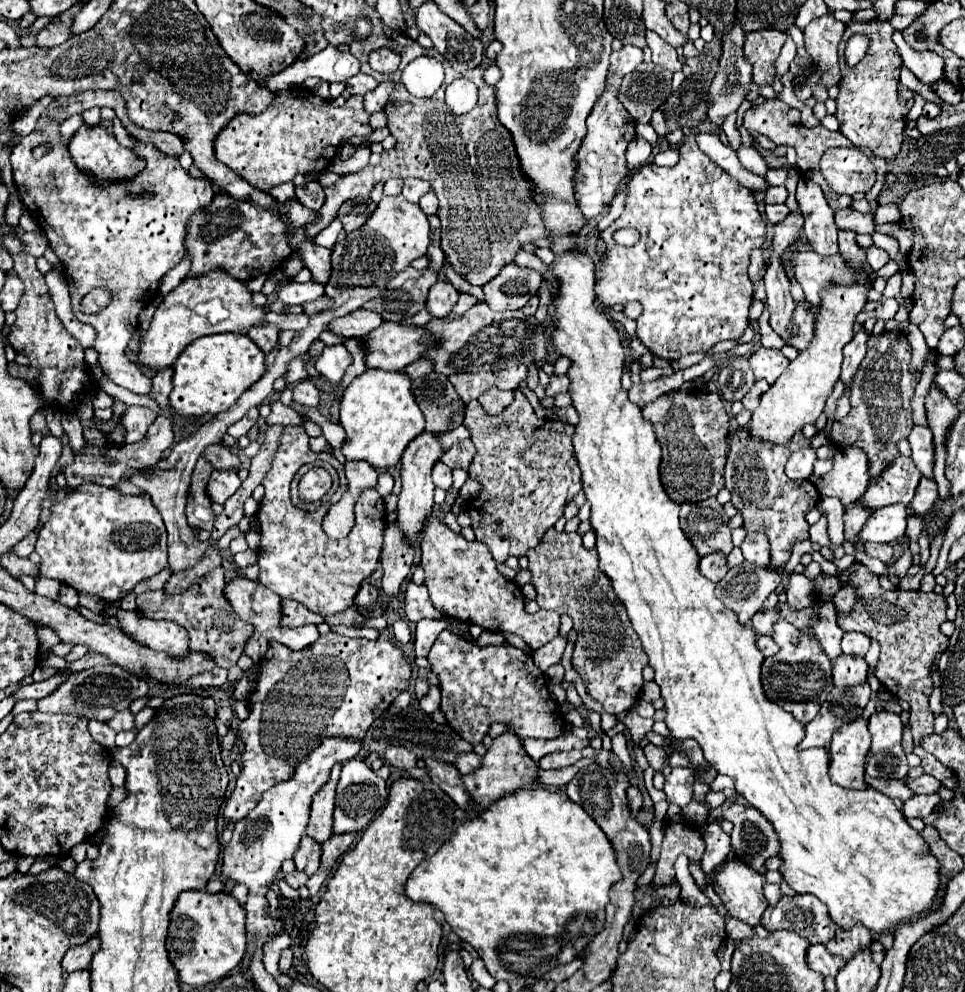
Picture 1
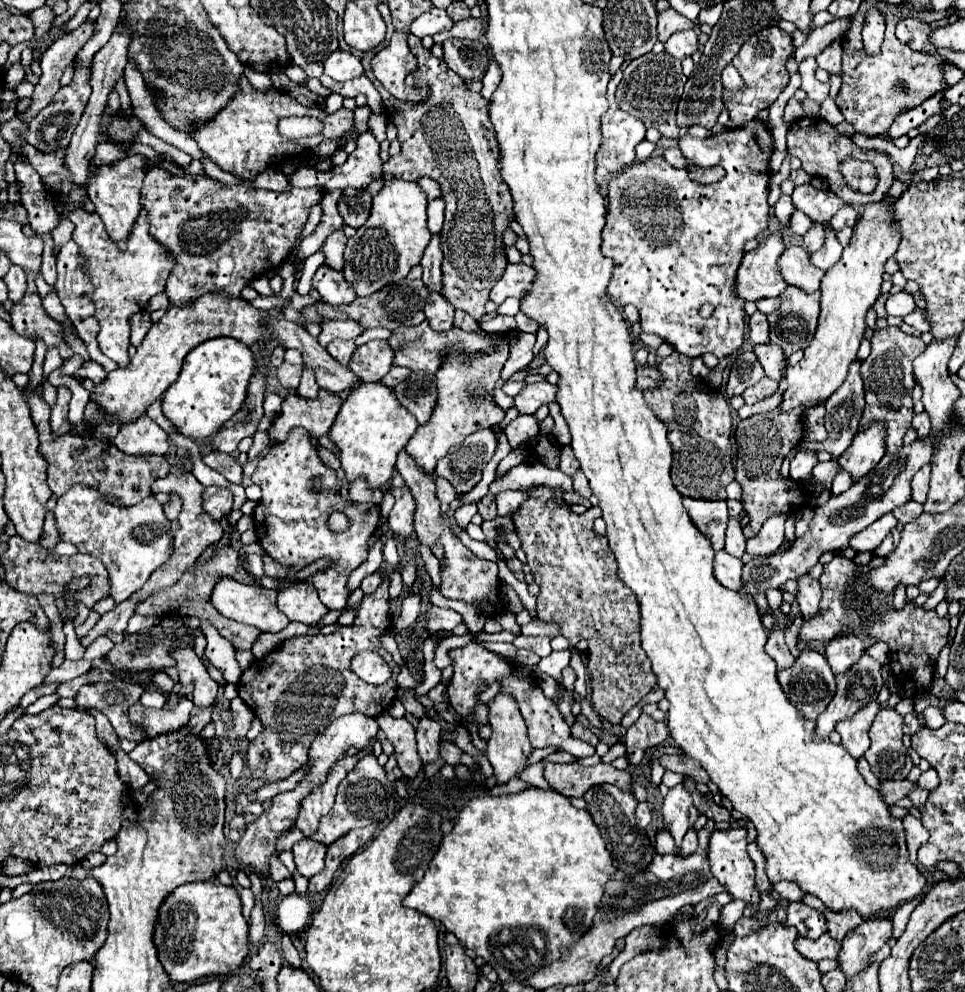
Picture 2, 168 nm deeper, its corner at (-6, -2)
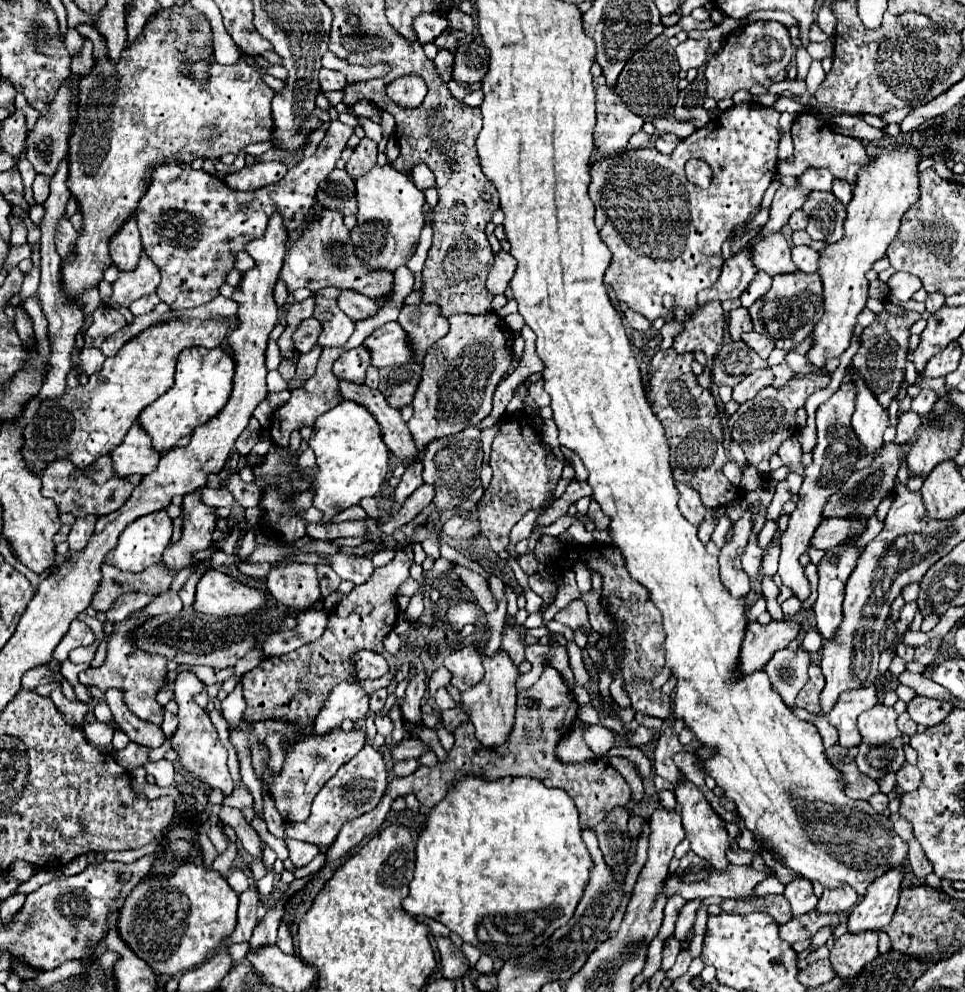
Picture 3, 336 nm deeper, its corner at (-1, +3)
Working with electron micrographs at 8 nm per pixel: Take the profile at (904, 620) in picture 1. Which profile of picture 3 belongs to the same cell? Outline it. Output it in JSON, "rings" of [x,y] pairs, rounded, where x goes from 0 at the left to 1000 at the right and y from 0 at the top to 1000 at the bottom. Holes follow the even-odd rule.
{"rings":[[[820,624],[813,626],[799,626],[795,630],[776,628],[776,636],[772,640],[772,648],[768,652],[768,674],[770,676],[784,676],[791,674],[793,668],[801,662],[803,656],[813,654],[828,638],[832,638],[832,630]]]}

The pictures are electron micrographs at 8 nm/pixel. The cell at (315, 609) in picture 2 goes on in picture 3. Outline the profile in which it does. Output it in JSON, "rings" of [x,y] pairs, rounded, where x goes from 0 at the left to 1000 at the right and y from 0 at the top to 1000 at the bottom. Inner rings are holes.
{"rings":[[[299,568],[293,572],[283,572],[275,590],[287,608],[306,616],[318,616],[320,612],[326,612],[333,602],[324,570]]]}

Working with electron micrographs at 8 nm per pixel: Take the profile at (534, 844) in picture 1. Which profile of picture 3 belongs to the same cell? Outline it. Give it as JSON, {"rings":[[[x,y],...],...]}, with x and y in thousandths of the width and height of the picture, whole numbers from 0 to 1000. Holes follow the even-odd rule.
{"rings":[[[484,783],[476,787],[463,803],[449,814],[445,826],[442,826],[442,836],[434,842],[432,848],[432,868],[430,868],[430,882],[424,892],[424,902],[416,908],[418,916],[424,922],[430,924],[447,924],[451,928],[457,928],[461,934],[465,934],[469,941],[474,941],[482,951],[488,951],[494,955],[501,963],[507,963],[511,967],[536,967],[565,951],[575,936],[583,934],[596,920],[606,892],[610,888],[610,878],[615,876],[615,866],[610,862],[608,852],[602,846],[602,832],[600,832],[600,820],[594,809],[594,805],[581,797],[581,795],[569,795],[561,787],[554,787],[550,783],[521,783],[515,787],[501,787],[496,783]]]}

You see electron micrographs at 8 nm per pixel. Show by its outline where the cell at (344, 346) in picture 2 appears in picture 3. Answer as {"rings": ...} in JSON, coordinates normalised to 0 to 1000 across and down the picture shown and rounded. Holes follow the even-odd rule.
{"rings":[[[328,299],[328,314],[324,316],[324,320],[335,328],[331,350],[355,350],[366,338],[368,326],[349,309],[347,301]]]}

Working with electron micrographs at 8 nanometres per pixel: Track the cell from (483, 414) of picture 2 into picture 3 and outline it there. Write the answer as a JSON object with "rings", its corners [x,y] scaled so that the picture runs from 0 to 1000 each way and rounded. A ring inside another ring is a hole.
{"rings":[[[513,316],[465,320],[465,336],[440,356],[438,382],[428,402],[428,420],[422,426],[434,455],[440,455],[451,443],[498,428],[509,416],[513,390],[532,366],[530,344],[532,334]]]}

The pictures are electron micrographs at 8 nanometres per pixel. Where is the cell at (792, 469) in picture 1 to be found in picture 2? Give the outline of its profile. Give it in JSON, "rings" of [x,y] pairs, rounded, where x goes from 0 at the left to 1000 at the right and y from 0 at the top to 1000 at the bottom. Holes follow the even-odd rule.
{"rings":[[[829,454],[821,464],[819,464],[819,482],[833,488],[841,480],[841,472],[846,468],[846,456],[841,454]]]}

